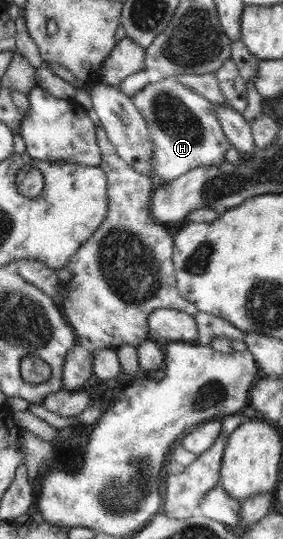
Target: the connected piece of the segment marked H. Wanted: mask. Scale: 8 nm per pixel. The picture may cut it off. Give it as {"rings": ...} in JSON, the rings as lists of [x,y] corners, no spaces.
{"rings":[[[175,76],[147,84],[132,97],[132,102],[145,119],[153,142],[155,177],[171,182],[197,167],[217,166],[225,161],[230,143],[217,119],[214,103],[178,82]]]}

